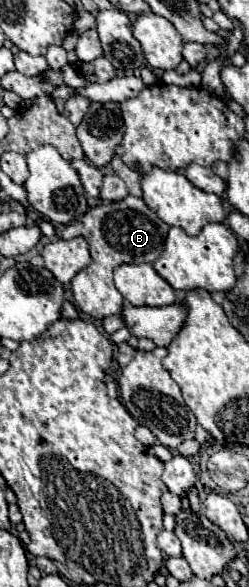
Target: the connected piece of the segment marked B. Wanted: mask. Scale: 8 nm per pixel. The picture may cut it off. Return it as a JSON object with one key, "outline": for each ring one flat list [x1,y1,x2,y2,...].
{"outline":[[129,195,127,199,121,199,121,201,115,201,115,203,101,203,93,209,89,209,79,221,67,225,63,229,63,239,71,239,71,237,85,237,87,243,89,243,89,251,91,251,91,257,93,257,93,263,89,267,85,267,83,271,79,271,73,281,71,281,71,291,73,291,73,299,77,303,77,307,91,315,93,319,105,319,109,315,119,315,121,309,123,309,123,295,115,289,115,283,113,283,113,269,123,265,123,263,153,263,161,257,163,249,165,249,165,237,167,237,167,231,169,231,169,225,165,221,161,221,157,217,155,211,151,211,147,207,147,203,139,197,133,197]]}

